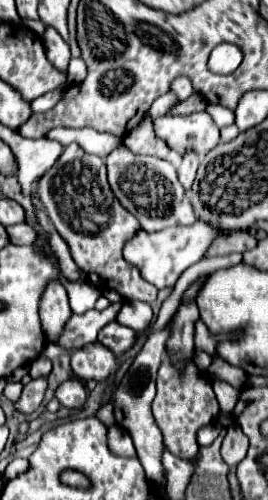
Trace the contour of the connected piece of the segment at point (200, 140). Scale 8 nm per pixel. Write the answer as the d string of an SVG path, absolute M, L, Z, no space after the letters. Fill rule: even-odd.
M192 112L188 116L160 116L154 120L154 132L180 154L186 150L206 154L220 142L220 130L206 112Z

